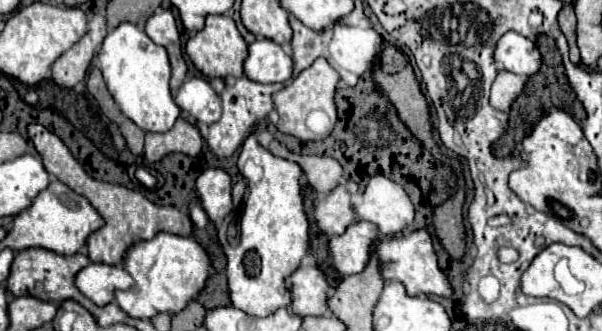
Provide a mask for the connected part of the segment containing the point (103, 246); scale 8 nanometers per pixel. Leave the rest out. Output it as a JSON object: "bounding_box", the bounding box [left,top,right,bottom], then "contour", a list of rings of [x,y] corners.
{"bounding_box":[29,125,193,265],"contour":[[[29,125],[29,137],[33,139],[37,153],[43,157],[45,169],[51,175],[55,175],[61,183],[69,185],[75,193],[87,197],[89,203],[105,219],[105,225],[87,237],[87,249],[89,249],[91,261],[107,263],[107,265],[121,265],[125,251],[133,243],[137,243],[141,239],[153,239],[159,231],[167,231],[167,233],[175,233],[175,235],[191,235],[193,223],[191,223],[189,215],[181,213],[177,207],[155,205],[149,199],[145,199],[139,191],[131,191],[123,185],[111,185],[111,183],[89,177],[83,171],[83,167],[79,165],[79,161],[69,153],[65,143],[57,135],[47,131],[43,125]]]}

